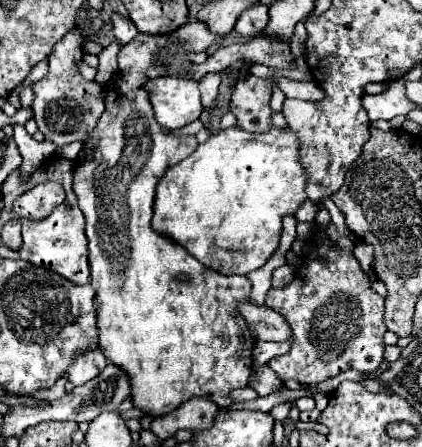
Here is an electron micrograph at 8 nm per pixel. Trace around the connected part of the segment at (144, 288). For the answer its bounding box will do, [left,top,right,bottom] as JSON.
[74,20,254,418]

